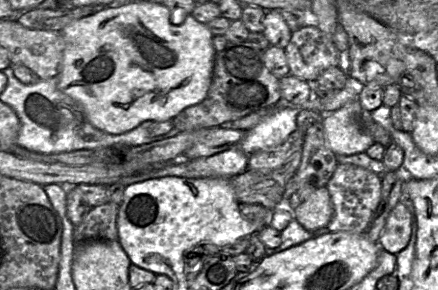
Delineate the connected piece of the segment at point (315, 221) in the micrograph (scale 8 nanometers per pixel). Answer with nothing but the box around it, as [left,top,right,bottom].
[293,187,333,231]

